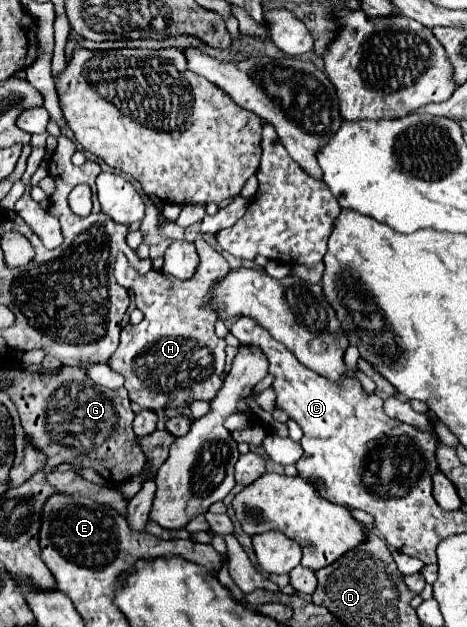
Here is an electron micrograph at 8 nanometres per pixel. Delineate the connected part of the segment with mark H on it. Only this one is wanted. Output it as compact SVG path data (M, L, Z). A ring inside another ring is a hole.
M203 237L195 239L195 247L199 253L199 269L187 281L179 281L177 277L155 269L139 275L127 263L123 253L119 253L115 261L115 279L119 285L133 291L143 321L139 325L123 327L119 349L111 357L109 365L125 377L129 399L143 409L181 409L187 407L191 399L211 401L223 385L225 339L219 339L213 333L217 313L209 311L201 303L213 281L229 271L229 263Z

